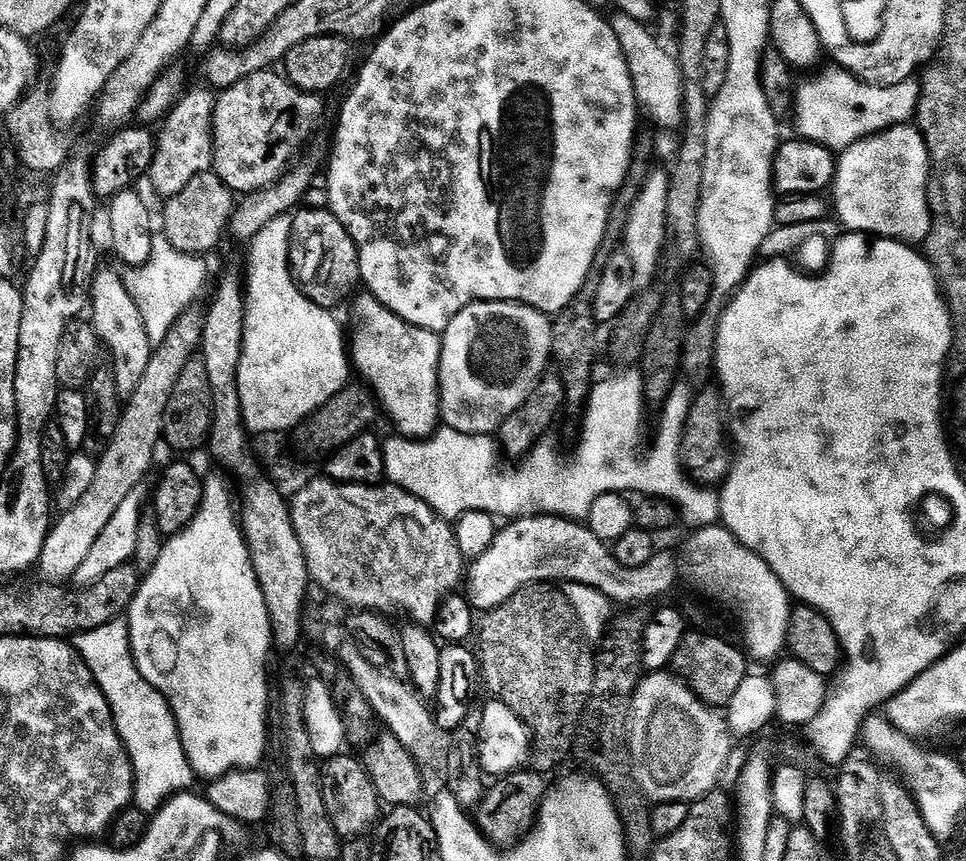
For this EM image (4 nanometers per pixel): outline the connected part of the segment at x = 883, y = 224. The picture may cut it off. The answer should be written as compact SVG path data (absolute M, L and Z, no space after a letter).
M911 123L885 128L839 153L834 179L835 215L836 212L840 215L848 232L899 240L909 246L923 245L932 225L928 205L929 175L928 147L919 128Z

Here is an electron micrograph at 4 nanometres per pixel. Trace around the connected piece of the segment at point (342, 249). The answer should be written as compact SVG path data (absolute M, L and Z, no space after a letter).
M327 207L303 208L292 216L288 267L294 270L294 279L300 287L300 293L311 304L336 310L340 302L355 290L356 284L358 288L361 283L358 250L346 226L342 226L340 219Z

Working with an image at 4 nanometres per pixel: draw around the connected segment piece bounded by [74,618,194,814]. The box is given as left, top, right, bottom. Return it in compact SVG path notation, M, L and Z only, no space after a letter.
M117 618L106 626L98 626L98 630L77 632L74 647L112 711L112 722L132 764L135 807L150 814L168 797L191 789L188 787L194 781L194 773L184 753L176 720L163 694L150 686L136 669L128 643L127 623Z

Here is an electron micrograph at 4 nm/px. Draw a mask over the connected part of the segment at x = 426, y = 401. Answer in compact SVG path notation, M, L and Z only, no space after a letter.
M402 321L390 324L386 330L361 324L355 330L356 341L350 344L351 363L365 376L367 387L396 423L397 433L404 438L426 438L437 431L441 423L439 378L422 378L422 348L416 338L422 336L422 328Z

